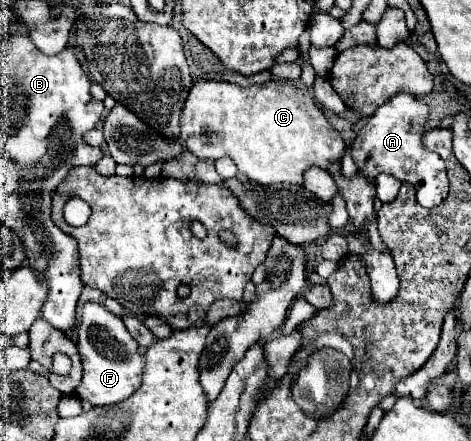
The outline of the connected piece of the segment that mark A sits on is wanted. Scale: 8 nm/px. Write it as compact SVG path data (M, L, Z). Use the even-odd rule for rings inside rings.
M397 94L389 102L377 108L377 112L367 120L367 124L359 130L357 138L349 146L349 152L359 168L369 180L375 180L377 174L387 172L403 182L411 182L417 186L417 202L425 208L435 208L445 200L449 182L445 174L445 164L439 154L421 146L421 128L427 120L429 108L425 100L413 98L411 94Z

